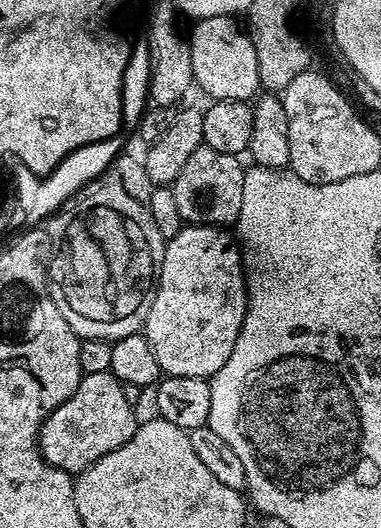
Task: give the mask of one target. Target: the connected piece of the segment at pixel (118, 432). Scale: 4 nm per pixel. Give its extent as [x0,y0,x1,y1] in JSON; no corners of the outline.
[39,370,137,476]

